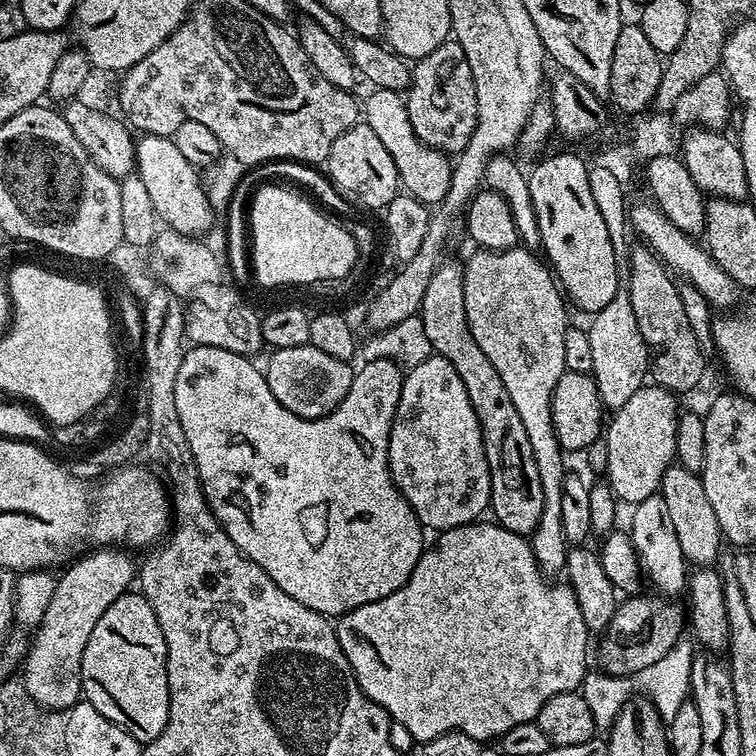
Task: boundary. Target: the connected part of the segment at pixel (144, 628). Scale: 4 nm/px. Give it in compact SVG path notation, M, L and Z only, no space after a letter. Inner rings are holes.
M140 591L123 592L102 610L102 618L98 618L86 650L82 650L80 691L102 718L122 726L141 746L162 734L170 714L166 638L162 626L158 626L154 606Z

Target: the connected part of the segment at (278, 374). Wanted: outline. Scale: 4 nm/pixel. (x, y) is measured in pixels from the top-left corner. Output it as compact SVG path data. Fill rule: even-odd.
M312 344L277 348L271 353L268 368L263 369L264 377L268 380L270 394L282 402L290 414L307 420L317 420L330 414L346 398L346 390L350 390L350 382L354 375L353 365L347 360L333 358L318 350Z

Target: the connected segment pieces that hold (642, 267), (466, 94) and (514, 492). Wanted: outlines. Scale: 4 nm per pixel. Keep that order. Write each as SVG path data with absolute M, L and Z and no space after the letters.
M639 247L628 256L626 287L629 290L630 305L638 320L638 329L650 349L651 379L656 379L653 381L659 387L667 388L673 394L688 392L699 386L700 379L704 376L706 359L699 349L697 339L694 338L689 319L686 318L677 281L651 248Z
M449 38L438 50L430 50L430 54L415 61L411 69L412 83L406 89L406 101L414 134L442 153L460 153L470 142L478 120L474 77L462 46Z
M440 262L436 265L418 315L433 353L446 358L446 362L458 370L458 378L462 378L462 386L466 386L466 394L470 394L470 406L474 406L486 450L486 462L490 466L490 512L496 515L493 516L495 523L519 536L531 537L542 518L544 505L538 466L534 466L534 453L530 451L526 429L518 419L518 410L514 410L514 402L510 402L510 393L502 378L498 378L498 370L494 370L490 358L486 358L478 342L474 342L474 334L470 334L464 301L464 269L459 263Z

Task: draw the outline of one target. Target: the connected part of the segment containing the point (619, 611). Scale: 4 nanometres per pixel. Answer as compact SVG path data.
M634 594L623 599L612 615L606 637L600 646L599 669L609 676L631 677L643 668L664 658L673 646L683 637L686 628L686 612L677 601L658 596L650 598L645 594Z

